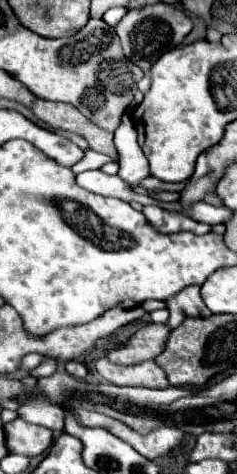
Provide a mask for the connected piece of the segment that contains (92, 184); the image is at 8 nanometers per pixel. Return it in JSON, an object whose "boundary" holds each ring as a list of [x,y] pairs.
{"boundary":[[[96,169],[96,171],[84,171],[84,173],[78,173],[76,177],[78,185],[92,191],[92,193],[98,193],[98,195],[104,195],[104,197],[118,197],[122,201],[138,201],[142,205],[160,205],[168,211],[176,211],[180,209],[180,203],[158,203],[156,199],[150,199],[148,195],[136,195],[130,185],[126,181],[122,181],[118,175],[106,175],[104,171]]]}

